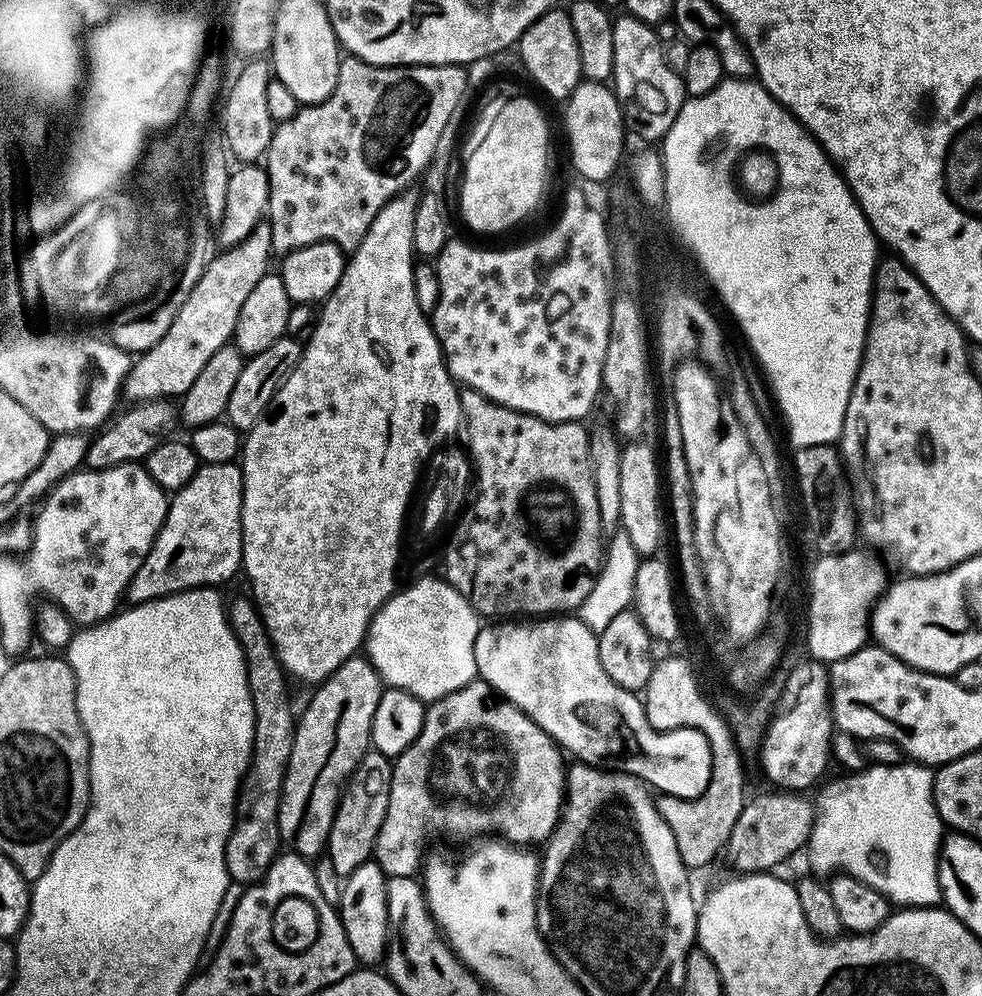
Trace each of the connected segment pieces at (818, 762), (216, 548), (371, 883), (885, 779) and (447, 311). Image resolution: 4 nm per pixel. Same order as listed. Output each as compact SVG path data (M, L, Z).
M820 662L805 663L799 669L799 678L800 685L796 688L792 705L773 717L758 755L758 763L764 767L769 782L780 790L810 787L827 770L832 755L834 725L828 694L828 668Z
M239 463L205 464L197 468L194 478L175 493L168 501L168 513L164 524L152 543L150 554L138 566L134 578L128 584L126 600L129 605L145 604L175 592L186 592L190 588L221 586L235 572L239 573L244 558L244 527L240 521L244 501L244 473Z
M375 859L362 862L354 874L350 874L340 890L338 911L340 921L346 930L346 938L350 942L350 950L354 950L357 961L364 966L376 966L385 959L388 950L388 903L386 890L388 876L376 863Z
M905 762L894 766L872 764L863 772L841 775L841 780L832 780L814 800L815 816L812 833L806 845L811 871L816 874L843 874L853 876L866 886L878 890L893 905L905 908L930 908L941 903L938 882L938 858L940 842L946 828L936 813L932 797L931 767Z
M572 188L564 196L564 209L561 210L556 225L546 229L541 236L536 236L525 244L516 244L513 248L475 248L464 240L450 238L435 256L434 263L438 274L438 306L434 306L430 313L430 323L440 348L444 351L444 363L448 365L453 381L457 385L478 390L478 394L490 398L496 404L519 412L529 412L532 416L541 416L543 420L583 421L583 416L595 406L596 399L602 396L606 346L610 342L610 310L614 293L612 284L608 281L608 271L611 273L614 268L613 241L610 239L610 229L604 225L603 214L578 189Z

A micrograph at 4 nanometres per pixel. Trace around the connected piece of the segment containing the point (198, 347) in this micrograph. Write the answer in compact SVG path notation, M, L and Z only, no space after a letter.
M261 222L258 226L254 226L251 234L238 246L213 255L211 262L204 267L202 278L198 278L194 290L190 290L190 298L186 298L186 302L182 302L174 322L170 322L170 330L166 330L166 334L162 334L162 338L153 348L139 353L133 359L132 368L124 380L123 395L125 397L128 395L129 401L139 402L179 398L184 395L186 390L190 390L190 382L194 382L194 378L198 378L202 366L206 366L206 362L210 362L210 357L222 345L233 339L242 305L246 303L246 298L250 298L250 290L254 290L254 286L258 286L258 282L262 282L262 278L269 275L268 259L273 259L273 256L272 227L267 222Z

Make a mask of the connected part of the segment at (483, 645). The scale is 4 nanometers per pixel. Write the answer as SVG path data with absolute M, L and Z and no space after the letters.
M552 614L547 618L508 618L503 622L488 622L481 627L479 634L474 642L474 662L476 663L476 671L479 679L485 680L492 687L493 692L497 696L509 700L515 708L524 711L534 723L541 728L548 736L556 741L557 745L565 753L573 752L577 761L585 764L595 764L597 766L607 765L608 756L616 756L616 760L621 769L625 772L631 772L634 776L639 776L649 789L655 790L657 793L665 796L673 796L674 798L682 798L683 800L692 800L701 796L706 786L709 785L710 774L712 773L712 751L710 750L709 740L704 732L692 728L669 728L661 730L655 728L648 721L648 712L644 709L644 704L639 699L637 693L628 692L622 686L618 686L610 678L610 674L606 674L606 670L602 670L602 662L598 658L598 636L585 626L579 618L572 614Z

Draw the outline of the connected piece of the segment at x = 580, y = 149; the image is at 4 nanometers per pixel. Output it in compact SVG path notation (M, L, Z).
M581 79L579 86L568 95L563 108L564 132L568 135L568 148L572 151L572 164L577 174L588 180L611 181L620 164L626 137L624 110L615 91L607 83Z

